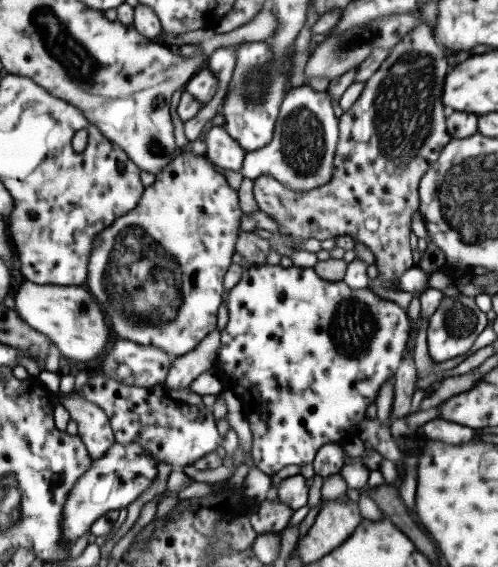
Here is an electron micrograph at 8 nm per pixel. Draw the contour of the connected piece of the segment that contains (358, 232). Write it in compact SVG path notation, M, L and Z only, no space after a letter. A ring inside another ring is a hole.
M419 23L414 26L413 32L405 34L401 40L395 43L389 50L389 54L381 61L379 68L364 82L363 90L356 98L356 101L338 117L338 139L336 142L336 149L334 152L332 162L332 173L329 182L323 186L318 186L305 192L296 192L296 190L289 190L286 186L271 178L268 174L263 174L260 177L254 178L252 195L256 202L258 211L266 214L267 218L275 221L278 226L277 233L279 235L287 235L291 237L295 245L299 245L301 240L309 238L317 239L319 241L325 239L335 239L341 235L350 236L355 240L355 243L361 243L374 257L374 265L377 268L377 274L386 286L397 286L396 280L403 271L414 267L413 254L409 247L409 223L411 222L411 214L418 212L418 182L422 174L428 169L432 162L436 161L437 154L441 152L441 146L445 146L449 142L449 134L445 130L445 118L443 118L443 106L441 106L441 94L443 86L443 76L449 72L449 66L445 62L445 48L439 45L432 32L428 29L425 23Z

